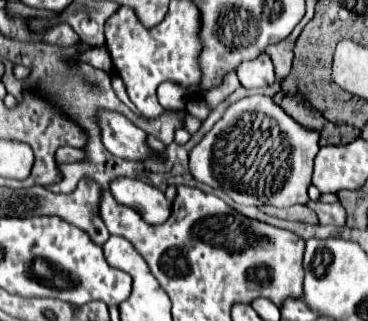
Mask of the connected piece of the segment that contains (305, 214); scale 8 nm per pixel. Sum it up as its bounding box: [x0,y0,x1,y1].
[263,205,317,225]

